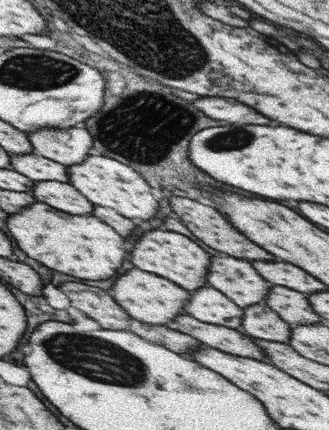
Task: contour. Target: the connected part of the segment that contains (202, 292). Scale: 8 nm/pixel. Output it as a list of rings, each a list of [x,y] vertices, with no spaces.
[[[210,286],[198,288],[192,294],[192,298],[186,302],[184,312],[200,322],[228,326],[228,328],[241,326],[244,316],[240,306],[236,306],[232,300],[228,300],[224,294],[220,294]]]

